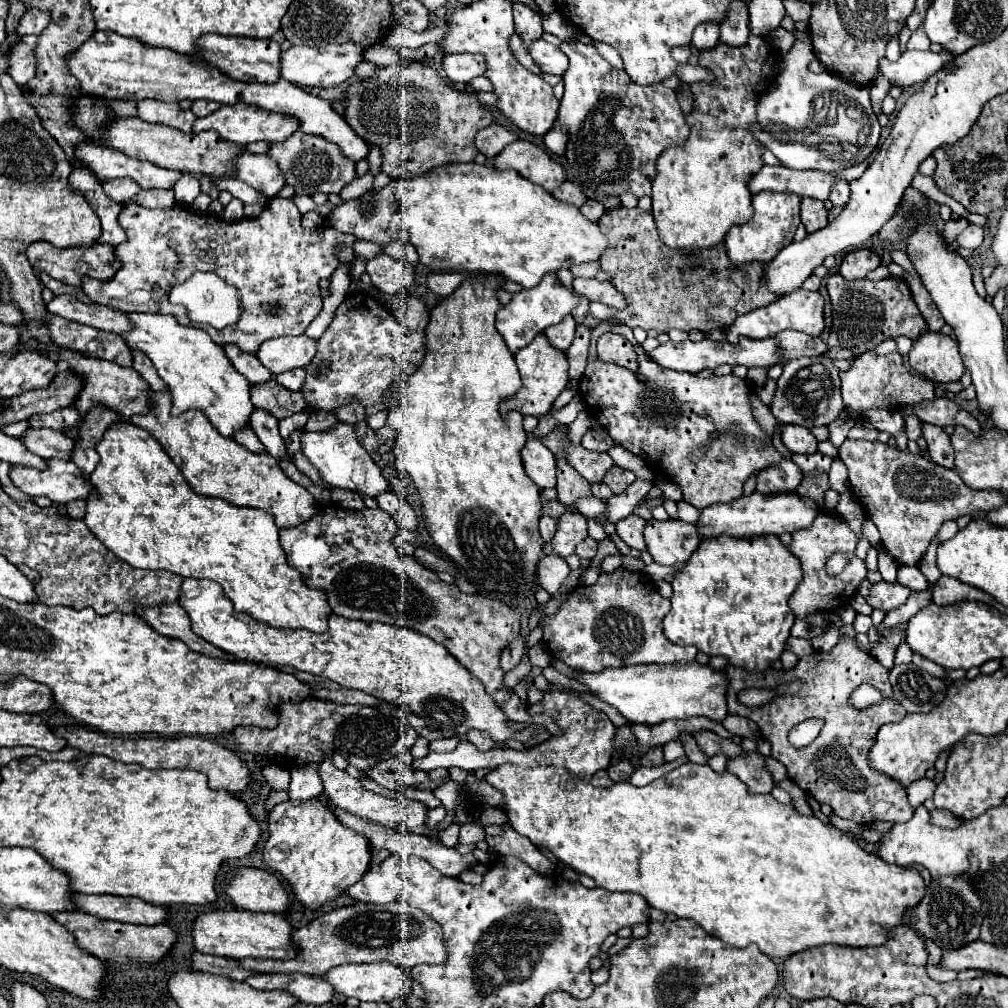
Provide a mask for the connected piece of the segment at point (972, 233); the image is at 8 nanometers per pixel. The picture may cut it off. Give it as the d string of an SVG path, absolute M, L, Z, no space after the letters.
M970 224L970 226L956 238L956 244L958 244L958 246L964 246L964 248L968 248L968 250L974 250L974 248L978 248L978 246L982 244L982 240L984 240L984 228Z

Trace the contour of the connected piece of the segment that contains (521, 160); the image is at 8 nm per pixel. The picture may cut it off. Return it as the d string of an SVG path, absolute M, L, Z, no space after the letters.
M516 140L508 144L508 148L504 148L494 158L494 168L498 170L512 168L530 182L536 182L538 186L546 188L548 192L552 192L566 180L564 168L556 164L542 148L526 140Z

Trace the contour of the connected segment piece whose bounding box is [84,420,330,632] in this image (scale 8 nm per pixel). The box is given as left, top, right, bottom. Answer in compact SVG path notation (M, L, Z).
M118 420L108 428L102 442L96 446L100 462L90 474L92 496L88 496L84 522L92 534L120 560L134 568L170 570L184 578L208 578L222 586L236 612L252 614L254 620L276 628L308 628L312 632L328 630L330 606L322 590L308 588L300 574L288 566L286 554L278 542L274 518L258 508L240 508L218 498L208 498L192 492L184 476L178 472L170 456L160 448L160 442L150 432L144 432L132 422Z

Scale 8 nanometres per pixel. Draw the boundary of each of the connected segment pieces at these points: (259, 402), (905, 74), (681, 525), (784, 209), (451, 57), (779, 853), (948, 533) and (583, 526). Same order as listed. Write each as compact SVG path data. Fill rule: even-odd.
M274 378L268 380L268 384L252 384L252 402L256 408L272 412L278 420L308 408L308 402L300 396L300 392L280 386Z
M906 50L896 62L890 62L886 56L880 60L878 76L886 78L892 86L912 86L912 84L922 84L928 80L928 76L936 74L948 60L952 60L952 54L940 52L934 54L932 50L928 52L916 52L916 50Z
M650 520L644 528L646 550L662 566L682 566L696 552L700 540L696 526L682 520Z
M760 192L752 200L754 216L740 226L732 226L726 236L726 252L732 264L742 266L750 262L768 264L784 246L790 244L800 224L800 196L790 192Z
M448 54L442 60L442 70L450 82L470 82L484 74L486 62L480 54Z
M686 762L680 768L672 770L670 776L658 778L648 786L634 786L630 782L618 782L610 788L598 788L590 782L584 782L564 768L554 766L534 766L524 768L516 764L502 764L486 774L486 782L504 794L504 812L508 816L508 824L520 832L522 836L530 838L534 846L550 850L560 862L574 868L580 874L590 876L596 880L600 888L610 892L634 892L648 900L652 908L658 908L666 914L676 914L678 918L692 918L698 922L708 934L724 940L730 946L746 946L758 944L758 948L770 958L786 958L790 954L802 952L806 948L816 948L822 944L840 944L840 946L880 946L886 942L886 930L902 924L904 910L912 904L916 906L924 896L924 882L916 868L904 868L898 864L886 864L876 854L864 852L854 840L850 840L842 830L824 824L820 818L802 816L790 804L778 802L772 794L750 794L748 788L732 774L716 774L710 766L700 766Z
M946 520L944 524L942 524L942 528L940 528L940 532L936 534L938 536L938 540L942 540L942 542L946 542L948 538L952 538L954 534L958 532L958 526L956 526L956 520Z
M570 508L566 514L562 514L558 518L558 530L550 544L556 554L566 558L568 554L574 552L576 544L582 542L586 536L588 536L586 518L580 516L580 512L576 512L574 508Z

